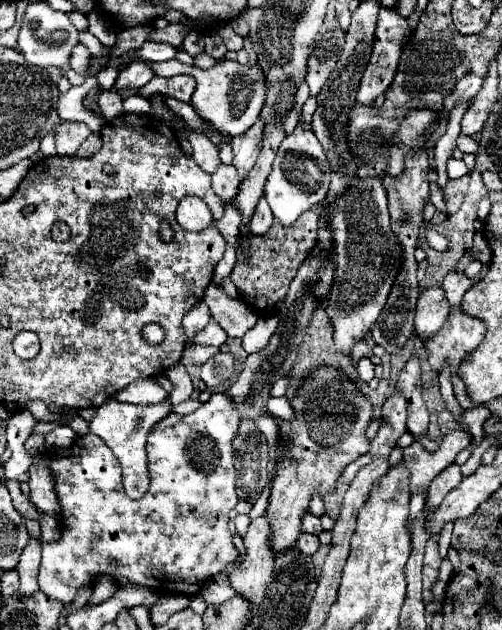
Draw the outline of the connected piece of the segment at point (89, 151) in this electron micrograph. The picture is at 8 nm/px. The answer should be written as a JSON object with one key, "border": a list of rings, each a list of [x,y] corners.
{"border":[[[92,135],[82,147],[80,147],[80,151],[76,153],[78,157],[90,157],[90,155],[94,155],[96,151],[98,151],[98,147],[100,147],[100,137],[98,135]]]}

